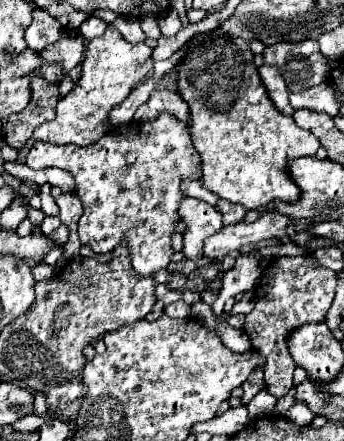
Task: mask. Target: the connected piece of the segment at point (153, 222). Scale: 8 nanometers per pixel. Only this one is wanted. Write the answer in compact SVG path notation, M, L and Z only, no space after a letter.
M162 114L150 122L132 120L112 128L102 140L86 148L34 142L26 164L34 170L50 166L68 170L76 180L74 192L84 204L84 214L78 222L80 242L94 252L110 252L118 244L128 244L132 268L140 276L152 276L170 264L174 252L170 234L180 220L176 208L184 198L178 184L182 178L198 180L202 176L200 156L192 146L188 124L170 114Z

